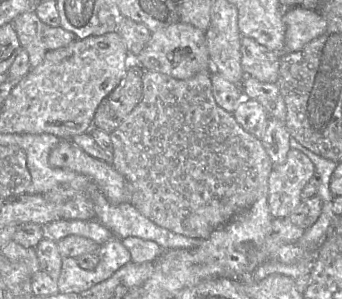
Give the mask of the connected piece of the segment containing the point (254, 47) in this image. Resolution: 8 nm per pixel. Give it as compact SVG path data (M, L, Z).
M243 37L241 42L241 63L245 77L253 77L260 82L277 83L281 54L268 50L254 39Z

